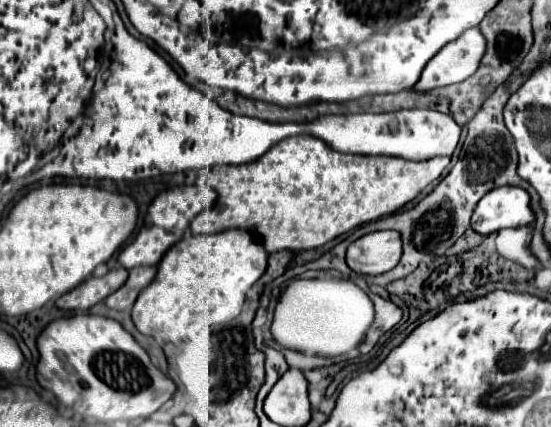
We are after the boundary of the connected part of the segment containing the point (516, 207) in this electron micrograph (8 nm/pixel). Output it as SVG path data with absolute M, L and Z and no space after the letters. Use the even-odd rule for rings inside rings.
M494 188L476 206L472 214L472 228L488 236L502 228L526 226L534 220L530 210L530 196L522 188Z

